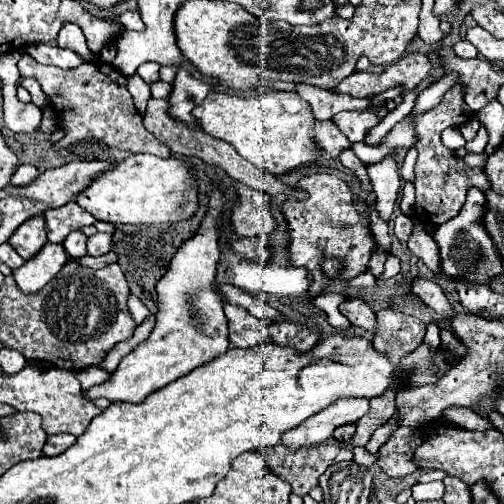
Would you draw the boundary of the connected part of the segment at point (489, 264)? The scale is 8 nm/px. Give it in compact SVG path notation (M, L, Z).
M469 189L465 205L461 207L459 215L437 227L435 241L437 241L439 253L441 253L441 269L447 277L457 277L457 279L463 279L467 283L489 285L489 279L503 271L501 259L493 247L489 235L479 225L483 205L485 205L485 195L477 189Z

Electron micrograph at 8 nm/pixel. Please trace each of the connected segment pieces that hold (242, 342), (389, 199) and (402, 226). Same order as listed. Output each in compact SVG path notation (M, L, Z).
M225 303L225 315L229 319L231 347L253 347L269 341L267 323L251 315L247 309Z
M393 155L385 157L383 161L379 161L375 165L367 165L367 175L377 191L377 213L381 217L381 221L389 221L397 193L399 193L399 185L401 185L397 163L395 163Z
M399 215L395 219L395 237L401 241L401 243L407 243L411 233L413 233L413 219L407 217L407 215Z

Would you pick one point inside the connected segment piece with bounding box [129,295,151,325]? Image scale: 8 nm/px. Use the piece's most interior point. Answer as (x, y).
(138, 310)

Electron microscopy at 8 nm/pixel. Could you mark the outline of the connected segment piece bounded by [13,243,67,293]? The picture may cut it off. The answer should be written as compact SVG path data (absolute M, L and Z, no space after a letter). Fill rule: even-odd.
M47 243L35 257L25 261L13 271L15 283L23 293L39 293L67 263L67 253L63 245Z

